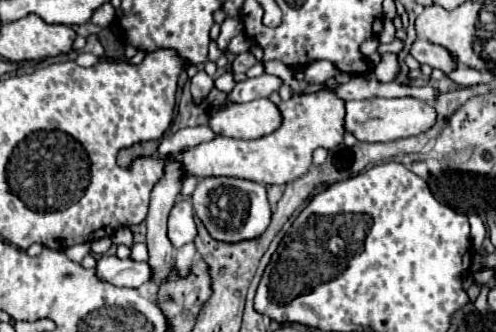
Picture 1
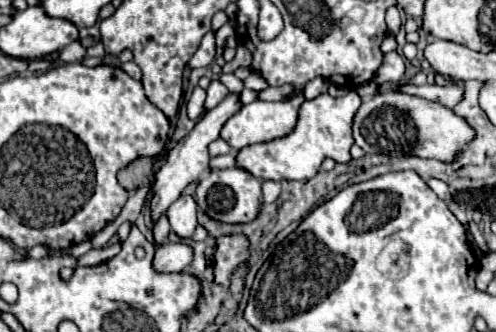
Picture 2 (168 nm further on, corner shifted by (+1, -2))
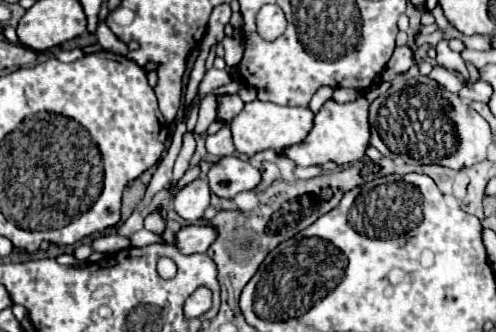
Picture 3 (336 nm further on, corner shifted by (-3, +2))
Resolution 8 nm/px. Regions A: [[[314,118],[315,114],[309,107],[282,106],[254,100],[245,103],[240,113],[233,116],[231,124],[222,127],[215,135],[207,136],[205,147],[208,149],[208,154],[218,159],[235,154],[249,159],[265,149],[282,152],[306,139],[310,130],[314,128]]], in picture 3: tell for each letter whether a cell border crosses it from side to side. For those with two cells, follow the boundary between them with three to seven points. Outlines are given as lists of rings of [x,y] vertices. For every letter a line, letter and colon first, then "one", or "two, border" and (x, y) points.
A: two, border (229, 125), (232, 141), (237, 153)

